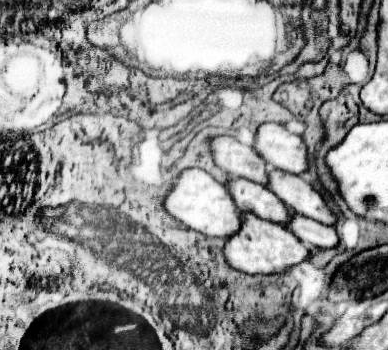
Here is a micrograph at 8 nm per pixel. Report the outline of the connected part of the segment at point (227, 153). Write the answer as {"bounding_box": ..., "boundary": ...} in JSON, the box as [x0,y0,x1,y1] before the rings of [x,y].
{"bounding_box":[209,136,267,184],"boundary":[[[215,136],[209,140],[213,162],[229,176],[247,178],[259,184],[267,182],[267,164],[259,154],[229,136]]]}

